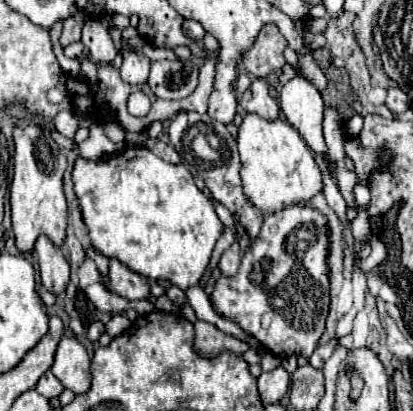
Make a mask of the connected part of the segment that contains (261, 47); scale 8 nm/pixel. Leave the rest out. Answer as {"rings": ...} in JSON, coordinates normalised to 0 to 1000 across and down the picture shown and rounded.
{"rings":[[[644,58],[620,92],[620,107],[591,131],[591,165],[620,185],[639,190],[659,175],[678,175],[692,156],[688,117],[697,112],[692,92],[678,83],[668,58]]]}

